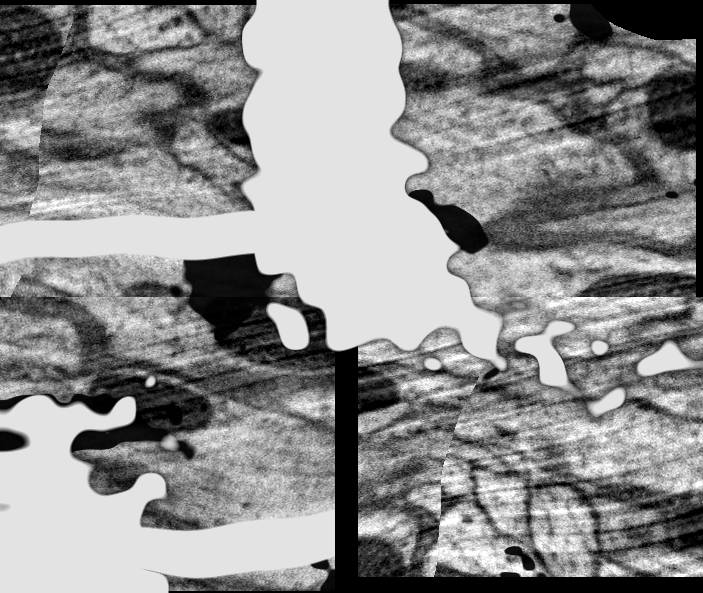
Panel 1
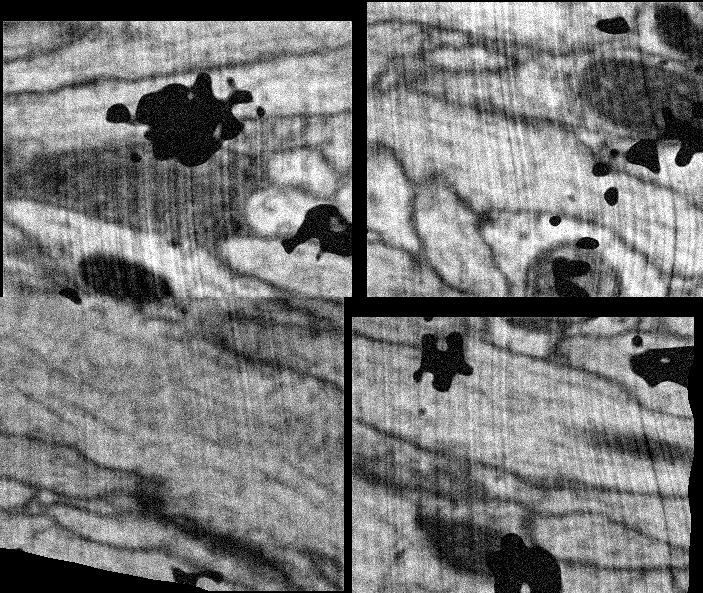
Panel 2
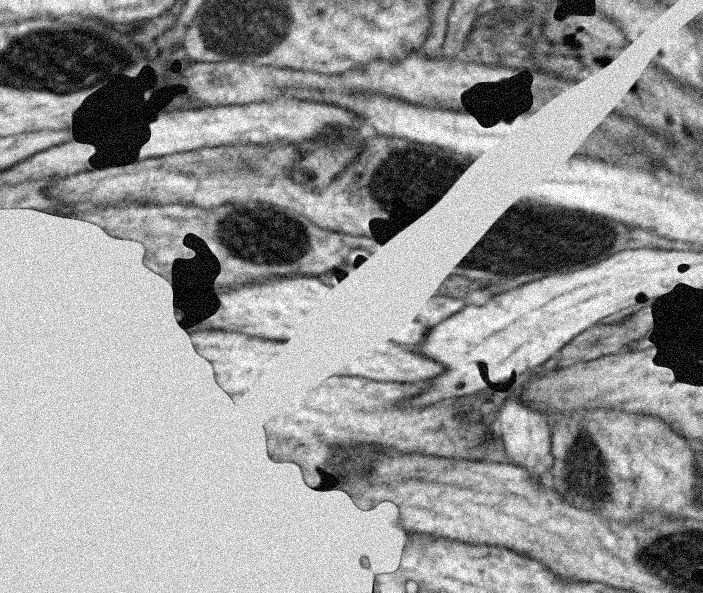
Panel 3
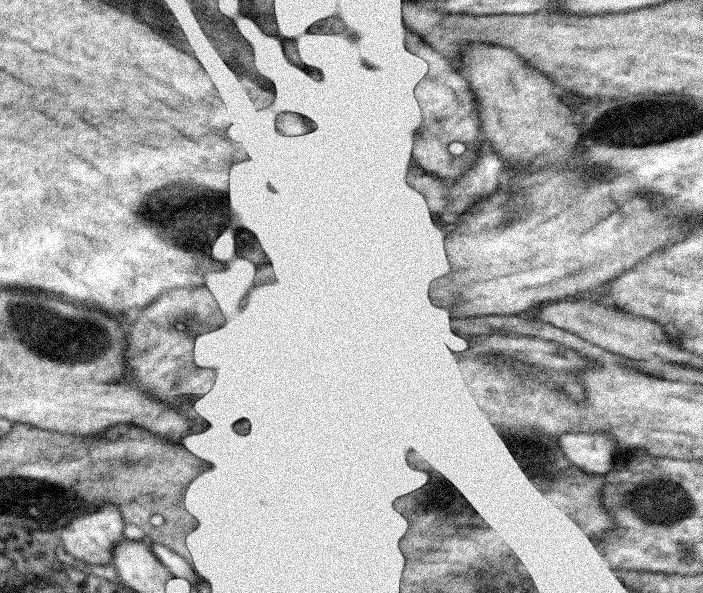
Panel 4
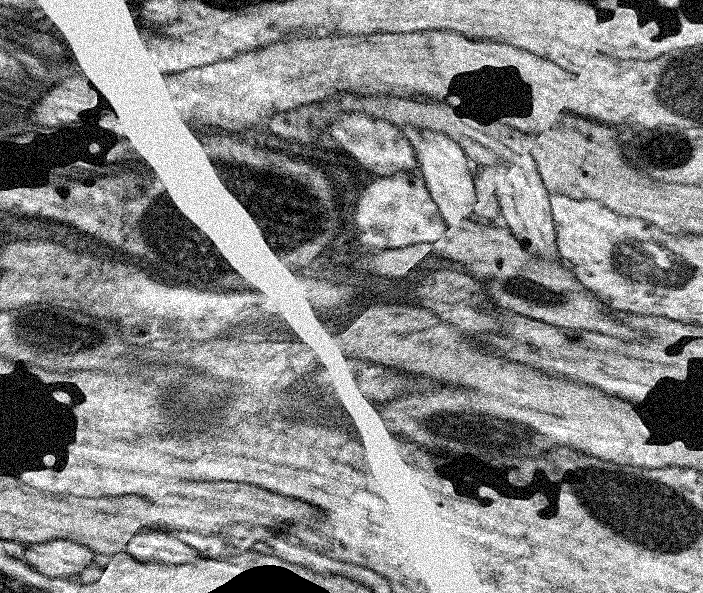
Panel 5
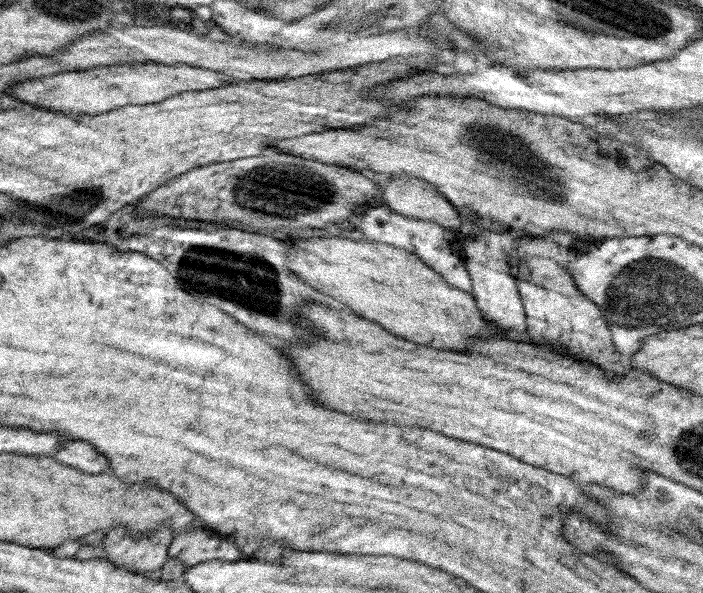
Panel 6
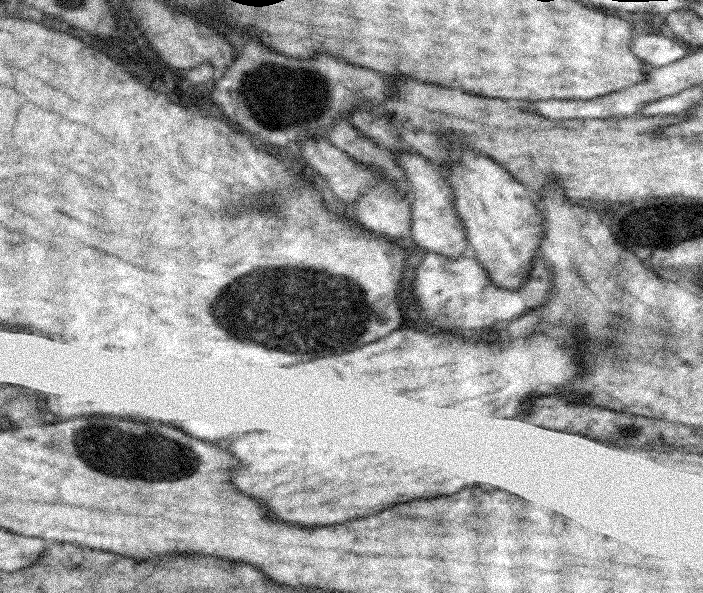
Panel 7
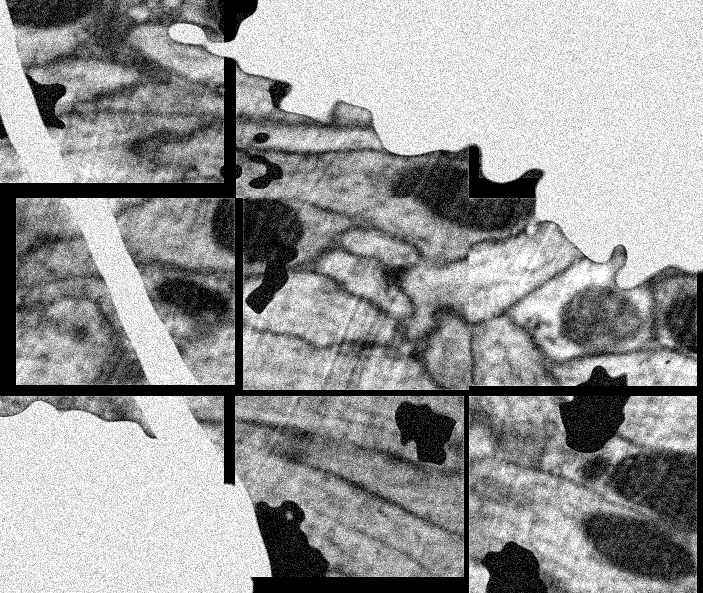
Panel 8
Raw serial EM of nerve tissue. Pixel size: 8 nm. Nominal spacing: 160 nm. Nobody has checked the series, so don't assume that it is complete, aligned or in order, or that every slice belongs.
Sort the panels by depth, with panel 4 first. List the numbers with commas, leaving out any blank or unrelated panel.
4, 7, 1, 5, 2, 6, 8, 3

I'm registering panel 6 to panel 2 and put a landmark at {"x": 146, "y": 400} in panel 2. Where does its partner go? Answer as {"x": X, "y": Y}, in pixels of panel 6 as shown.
{"x": 273, "y": 434}

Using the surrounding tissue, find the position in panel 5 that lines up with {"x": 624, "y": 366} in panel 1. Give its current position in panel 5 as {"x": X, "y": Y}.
{"x": 530, "y": 15}

